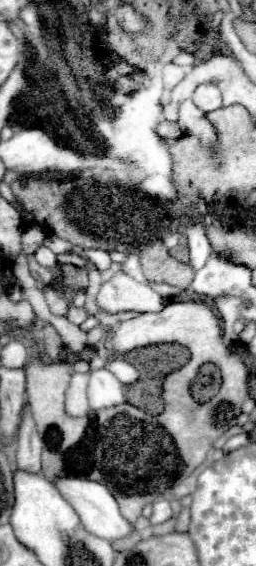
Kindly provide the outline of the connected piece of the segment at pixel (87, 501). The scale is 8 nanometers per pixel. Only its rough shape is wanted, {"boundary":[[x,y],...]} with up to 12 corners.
{"boundary":[[85,476],[55,482],[91,534],[109,542],[131,524],[105,484]]}

